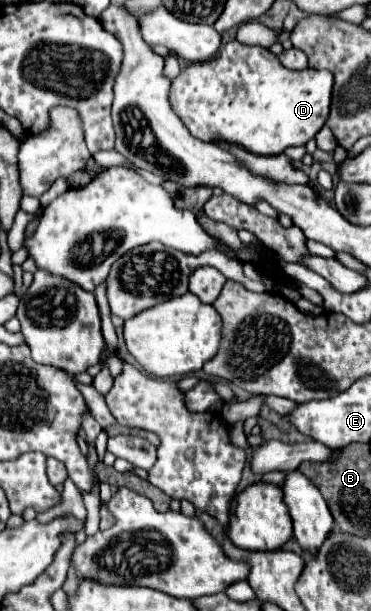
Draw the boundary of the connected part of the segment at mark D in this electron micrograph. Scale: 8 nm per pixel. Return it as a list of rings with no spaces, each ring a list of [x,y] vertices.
[[[232,40],[220,48],[214,60],[192,64],[178,74],[170,88],[170,104],[186,128],[204,142],[224,138],[226,142],[238,142],[254,154],[282,154],[286,146],[304,146],[326,124],[332,104],[332,86],[334,76],[330,70],[290,70],[282,66],[278,56],[268,48]]]

